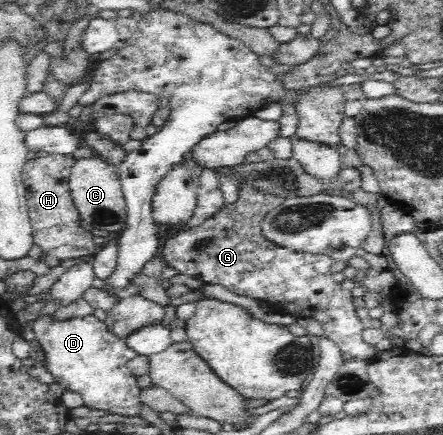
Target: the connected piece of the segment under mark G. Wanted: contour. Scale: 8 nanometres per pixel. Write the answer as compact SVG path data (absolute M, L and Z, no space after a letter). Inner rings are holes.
M242 187L237 203L226 203L212 218L199 226L180 230L171 236L162 246L160 257L167 262L167 266L175 268L178 274L200 278L203 284L222 284L232 292L268 303L273 311L292 314L296 318L314 318L323 327L324 336L335 342L344 354L354 359L370 360L376 351L374 346L367 345L362 339L362 331L365 328L352 305L351 291L340 287L332 277L330 267L333 260L326 255L293 252L262 237L260 222L270 210L280 206L282 201L282 198L263 195L252 187Z

